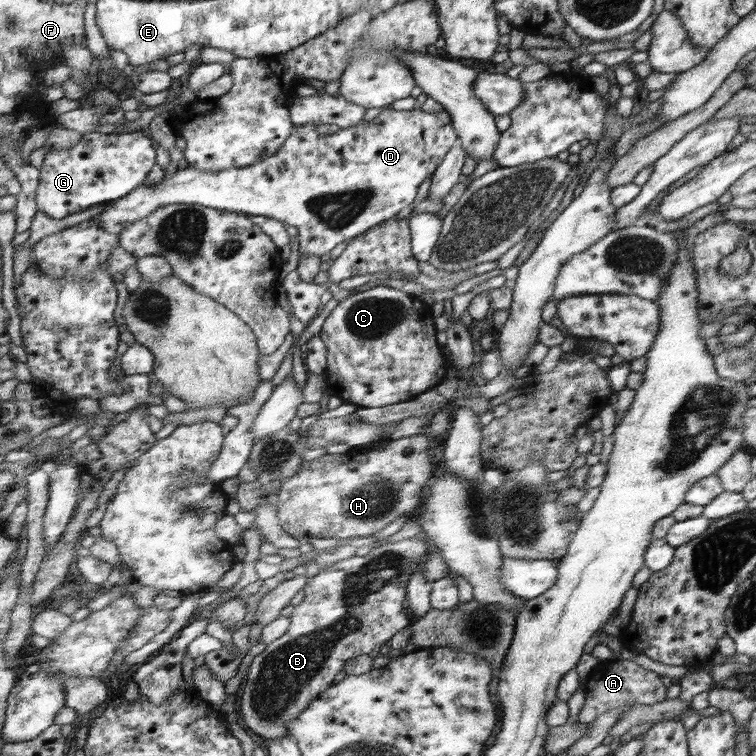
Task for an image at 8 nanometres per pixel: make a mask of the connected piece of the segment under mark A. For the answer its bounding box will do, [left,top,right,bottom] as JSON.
[579,660,666,723]

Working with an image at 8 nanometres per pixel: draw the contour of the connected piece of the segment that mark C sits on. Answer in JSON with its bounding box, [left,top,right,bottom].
[320,286,446,408]

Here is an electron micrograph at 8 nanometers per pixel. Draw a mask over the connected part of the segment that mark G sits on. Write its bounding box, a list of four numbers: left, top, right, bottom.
[36,132,154,218]

